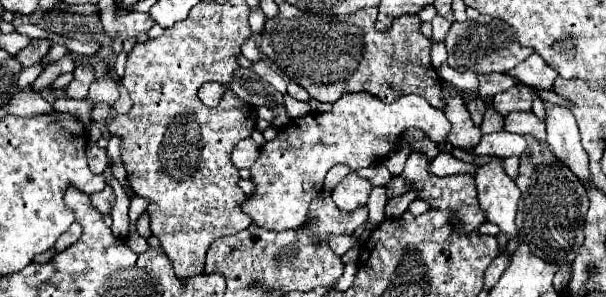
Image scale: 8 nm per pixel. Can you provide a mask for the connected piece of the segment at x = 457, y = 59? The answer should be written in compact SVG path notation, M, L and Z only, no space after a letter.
M477 16L475 20L465 20L465 22L453 22L451 30L445 36L445 46L449 52L449 66L465 72L471 70L475 74L491 74L491 72L509 72L517 62L523 62L529 54L533 54L531 48L521 46L515 40L513 28L497 18L491 16Z

